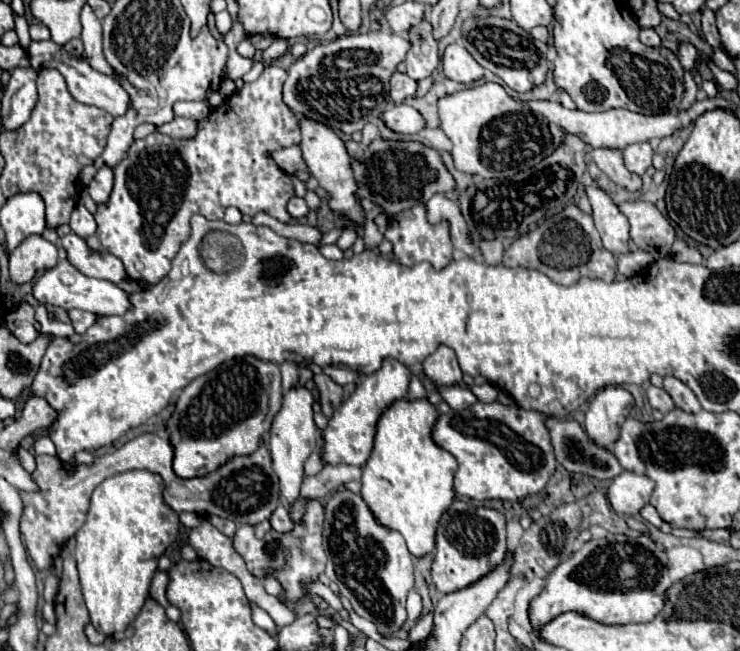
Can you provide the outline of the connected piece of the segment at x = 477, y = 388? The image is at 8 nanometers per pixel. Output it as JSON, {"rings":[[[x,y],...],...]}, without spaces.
{"rings":[[[492,383],[472,385],[470,391],[478,397],[478,401],[484,401],[484,403],[492,403],[492,401],[496,401],[496,397],[498,397],[498,387],[492,385]]]}

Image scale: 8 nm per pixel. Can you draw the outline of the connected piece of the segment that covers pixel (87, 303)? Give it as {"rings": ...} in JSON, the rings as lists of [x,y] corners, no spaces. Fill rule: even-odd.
{"rings":[[[54,267],[54,269],[48,269],[44,271],[36,283],[34,283],[34,289],[32,289],[32,295],[36,297],[36,301],[44,303],[44,305],[56,305],[56,307],[64,307],[64,309],[82,309],[82,311],[90,311],[90,313],[96,313],[96,315],[124,315],[132,303],[128,301],[128,293],[124,289],[120,289],[118,285],[114,285],[112,281],[104,281],[104,279],[92,279],[92,277],[86,277],[84,273],[80,271],[72,271],[72,285],[66,285],[62,283],[60,279],[60,271]]]}

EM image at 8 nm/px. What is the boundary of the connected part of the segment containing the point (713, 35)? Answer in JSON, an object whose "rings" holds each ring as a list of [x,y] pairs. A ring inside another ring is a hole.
{"rings":[[[710,9],[702,11],[702,35],[712,47],[720,45],[720,35],[716,29],[716,17],[714,17],[714,11],[710,11]]]}

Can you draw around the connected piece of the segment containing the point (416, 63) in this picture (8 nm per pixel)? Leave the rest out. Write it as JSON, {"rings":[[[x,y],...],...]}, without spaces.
{"rings":[[[424,19],[408,31],[412,43],[406,57],[406,73],[414,81],[422,81],[438,67],[438,43],[432,37],[432,25]]]}

